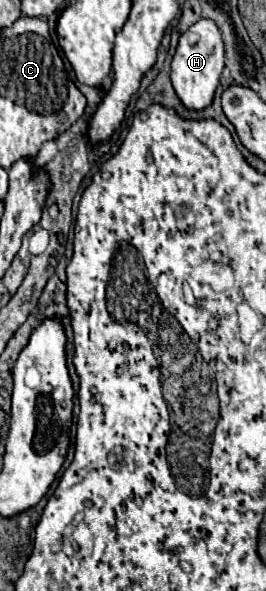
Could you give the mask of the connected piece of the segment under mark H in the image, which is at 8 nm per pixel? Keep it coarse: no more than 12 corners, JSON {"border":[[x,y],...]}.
{"border":[[214,20],[178,40],[172,86],[186,108],[206,108],[224,68]]}

